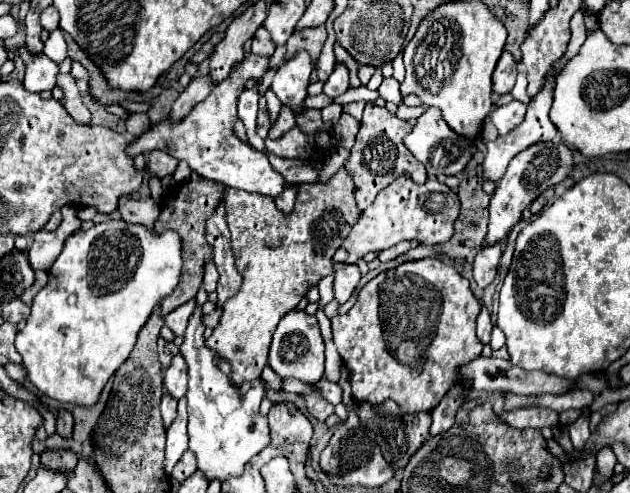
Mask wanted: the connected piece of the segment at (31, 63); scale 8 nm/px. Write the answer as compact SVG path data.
M26 45L18 47L18 55L26 65L24 87L32 93L40 93L44 89L52 91L56 85L58 65L52 59L48 59L44 53L30 53Z

